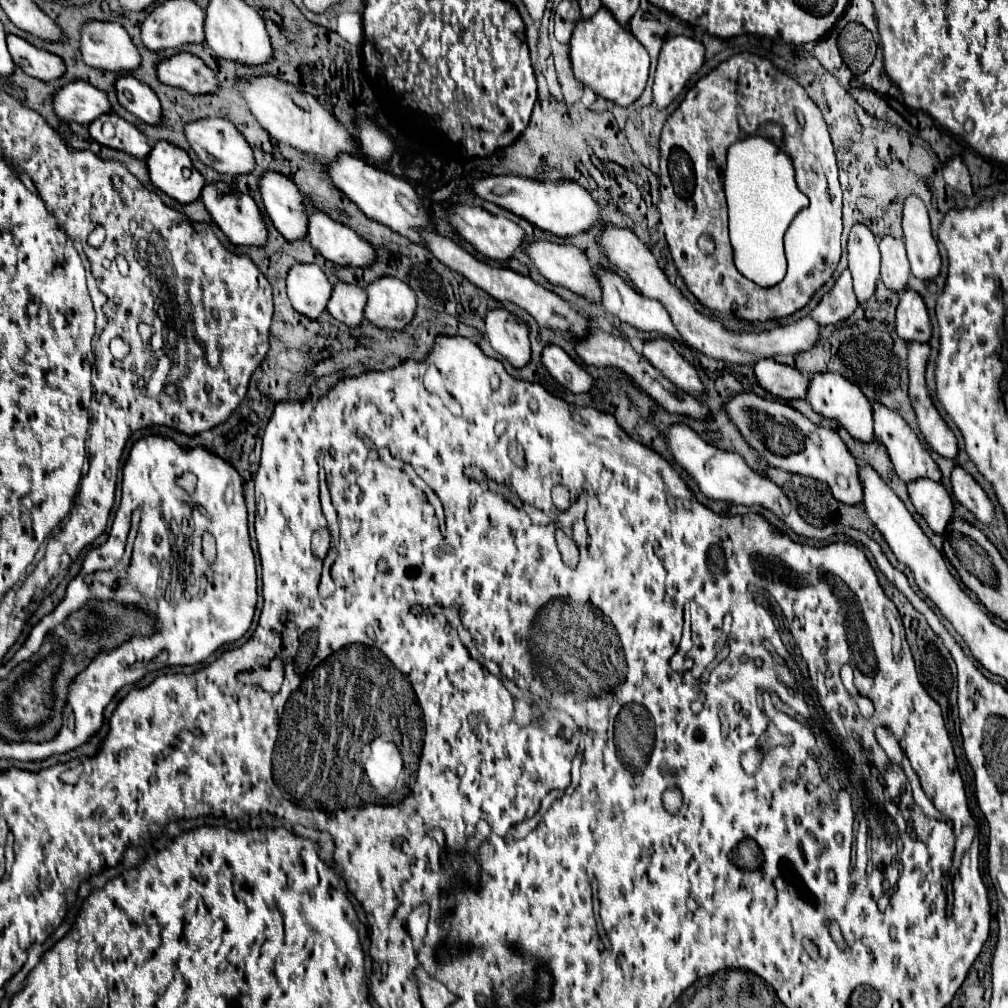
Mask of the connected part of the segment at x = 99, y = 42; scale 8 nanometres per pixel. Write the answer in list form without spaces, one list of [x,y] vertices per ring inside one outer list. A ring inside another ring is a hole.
[[[89,22],[81,30],[83,60],[105,72],[131,72],[141,66],[141,54],[117,22]]]

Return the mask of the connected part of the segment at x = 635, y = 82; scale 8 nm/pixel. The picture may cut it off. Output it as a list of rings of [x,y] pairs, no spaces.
[[[601,8],[593,18],[577,22],[571,36],[571,66],[575,78],[583,86],[617,106],[633,104],[643,94],[649,78],[647,50],[605,8]]]

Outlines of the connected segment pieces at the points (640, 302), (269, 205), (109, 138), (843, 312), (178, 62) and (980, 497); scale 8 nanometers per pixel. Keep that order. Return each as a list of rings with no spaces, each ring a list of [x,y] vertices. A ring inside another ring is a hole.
[[[595,268],[595,272],[597,272],[597,278],[599,278],[601,288],[603,288],[603,302],[601,302],[601,304],[607,308],[607,312],[615,314],[621,322],[627,322],[627,324],[635,326],[637,330],[643,330],[643,332],[657,332],[657,334],[663,334],[663,336],[673,338],[675,342],[679,342],[679,344],[683,344],[683,346],[689,346],[689,344],[681,338],[681,334],[675,330],[675,326],[673,326],[673,322],[671,322],[667,310],[661,306],[661,302],[649,300],[649,298],[645,300],[641,294],[637,294],[637,292],[629,286],[627,280],[619,278],[617,274],[613,274],[613,272],[609,272],[609,270]]]
[[[263,174],[261,196],[273,226],[287,242],[307,238],[309,220],[305,214],[305,198],[289,178],[281,178],[281,174]]]
[[[113,112],[101,114],[101,118],[93,120],[89,124],[89,132],[91,132],[91,138],[97,140],[99,144],[121,150],[121,152],[131,154],[139,160],[145,160],[151,152],[147,136]],[[107,126],[111,128],[109,132],[107,132]]]
[[[843,270],[843,274],[837,278],[835,286],[821,298],[817,308],[811,312],[811,316],[821,324],[833,324],[849,318],[857,308],[857,298],[853,292],[853,282],[849,270]]]
[[[181,52],[157,66],[159,80],[167,86],[177,86],[189,94],[215,94],[219,80],[215,72],[195,54]]]
[[[955,466],[951,482],[953,482],[953,496],[969,512],[973,512],[979,522],[991,524],[993,516],[995,516],[995,506],[989,500],[989,496],[985,494],[985,490],[977,484],[977,480],[971,474],[967,474],[961,466]]]

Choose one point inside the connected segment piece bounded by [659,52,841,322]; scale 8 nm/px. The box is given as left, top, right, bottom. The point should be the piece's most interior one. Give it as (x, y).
(744, 95)

